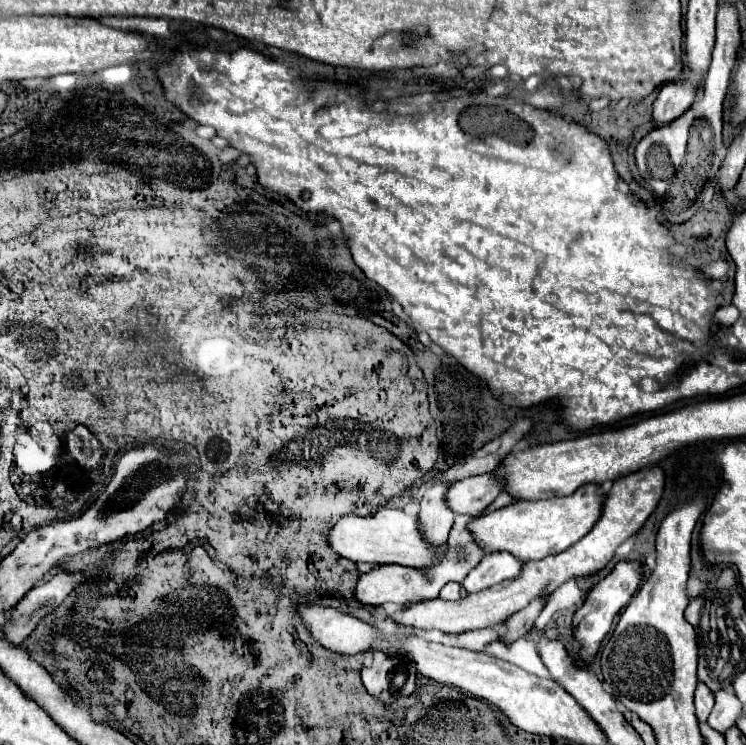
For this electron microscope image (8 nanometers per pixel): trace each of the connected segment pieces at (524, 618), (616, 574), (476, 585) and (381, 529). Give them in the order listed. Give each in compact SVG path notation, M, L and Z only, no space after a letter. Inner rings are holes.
M546 597L534 599L528 607L524 607L522 611L518 611L516 615L510 615L510 617L506 619L506 633L500 637L500 641L502 641L504 645L512 645L516 639L528 635L528 631L532 629L538 613L540 613L542 607L544 607L544 601L546 601Z
M620 561L616 563L616 567L600 581L592 587L592 591L588 593L584 605L574 613L574 621L572 621L572 629L574 629L574 639L576 643L580 645L580 659L586 663L586 665L592 665L594 663L594 657L600 649L600 643L602 639L606 637L606 633L610 631L612 627L612 621L616 617L616 613L628 605L630 597L636 593L638 585L642 583L642 573L640 573L642 565L632 561L632 563L626 563L626 561Z
M494 553L494 555L484 555L478 567L474 567L466 579L462 581L462 587L468 593L478 593L482 589L492 587L494 583L500 583L504 579L514 579L518 577L522 567L522 561L516 559L510 553Z
M380 509L372 515L360 517L356 513L342 515L326 533L330 549L350 561L364 563L398 563L406 567L426 567L434 561L434 551L418 531L416 515L408 515L400 509Z

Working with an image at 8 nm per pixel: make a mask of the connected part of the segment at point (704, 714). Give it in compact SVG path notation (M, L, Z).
M698 683L698 687L696 687L694 705L696 705L696 717L698 717L698 721L704 723L704 721L708 719L710 711L712 711L714 695L712 695L712 691L710 691L706 685L702 685L702 683Z

